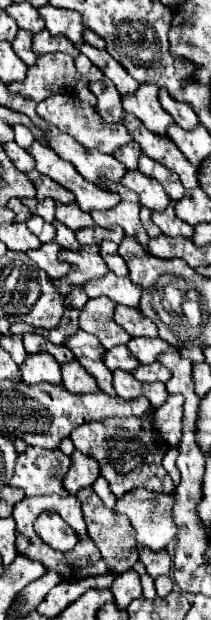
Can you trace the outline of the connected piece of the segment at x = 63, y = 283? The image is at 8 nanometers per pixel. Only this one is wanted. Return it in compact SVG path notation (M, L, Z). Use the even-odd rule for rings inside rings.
M80 246L80 250L70 252L70 250L60 250L58 258L62 258L62 262L68 262L70 274L66 274L66 278L58 278L54 282L58 282L58 292L62 296L70 294L70 290L74 286L82 286L84 282L88 282L90 278L100 278L102 274L108 272L106 262L102 260L102 256L98 254L98 246Z

